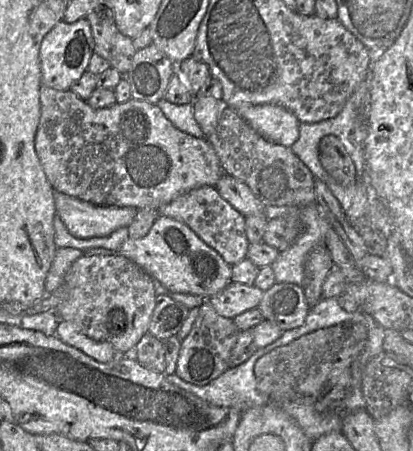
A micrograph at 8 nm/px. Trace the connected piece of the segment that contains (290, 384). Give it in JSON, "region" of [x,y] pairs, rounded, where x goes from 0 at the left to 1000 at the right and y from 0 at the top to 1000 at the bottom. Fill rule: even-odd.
{"region":[[[867,687],[879,703],[872,710],[838,710],[816,721],[780,727],[738,741],[695,765],[666,772],[646,783],[615,812],[622,860],[646,882],[644,896],[668,898],[705,922],[697,896],[724,882],[738,882],[741,894],[760,898],[777,916],[814,916],[826,925],[847,916],[833,907],[833,889],[850,867],[852,807],[877,785],[891,749],[893,716],[886,694]]]}

